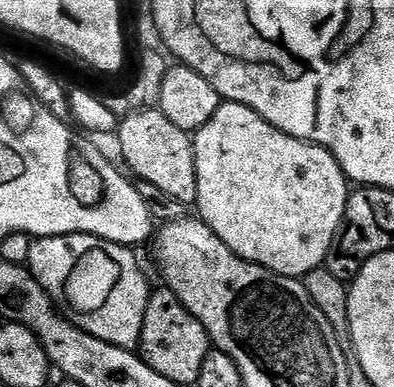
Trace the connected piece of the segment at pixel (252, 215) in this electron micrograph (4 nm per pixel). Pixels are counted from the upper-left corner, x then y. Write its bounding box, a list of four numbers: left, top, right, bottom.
[192,102,348,278]

